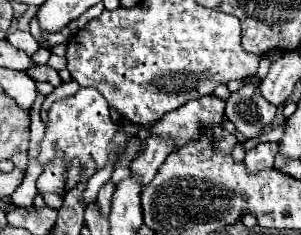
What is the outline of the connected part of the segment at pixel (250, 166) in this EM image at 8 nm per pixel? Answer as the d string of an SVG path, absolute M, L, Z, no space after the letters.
M258 143L254 149L250 149L244 157L244 167L248 173L258 173L266 167L274 165L276 157L276 143Z

